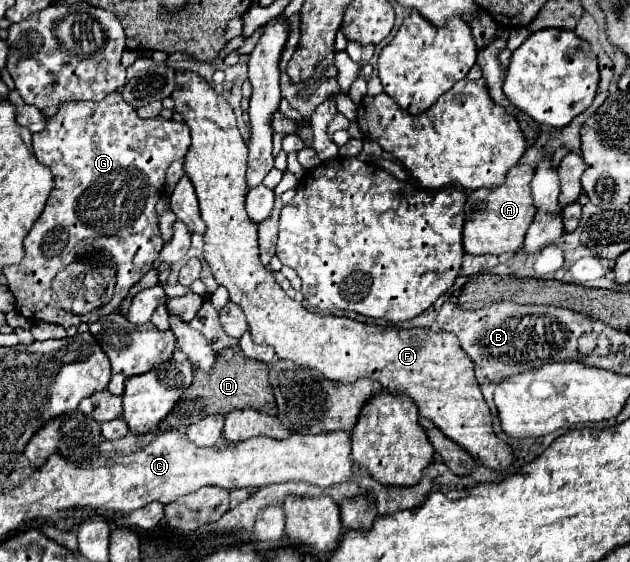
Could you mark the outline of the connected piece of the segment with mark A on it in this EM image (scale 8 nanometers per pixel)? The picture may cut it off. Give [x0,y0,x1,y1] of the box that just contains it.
[463,164,535,254]

